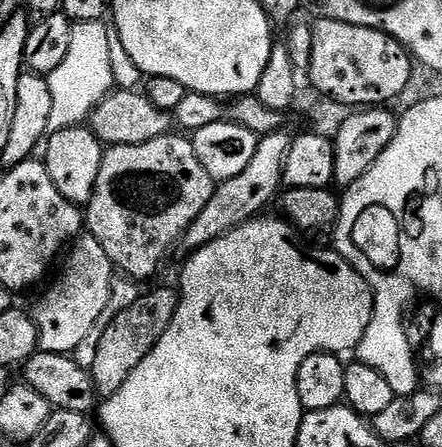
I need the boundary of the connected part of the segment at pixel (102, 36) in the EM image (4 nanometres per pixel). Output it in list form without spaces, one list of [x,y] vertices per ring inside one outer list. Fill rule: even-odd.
[[[105,20],[72,24],[72,44],[68,55],[56,71],[48,74],[52,87],[52,115],[48,115],[48,134],[82,125],[94,108],[115,88],[112,59],[108,56],[110,29]]]

